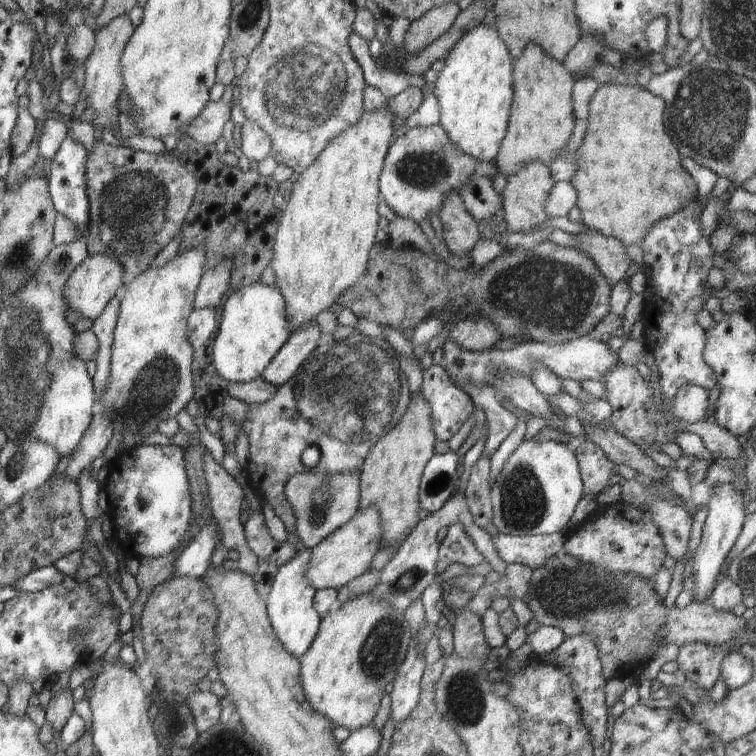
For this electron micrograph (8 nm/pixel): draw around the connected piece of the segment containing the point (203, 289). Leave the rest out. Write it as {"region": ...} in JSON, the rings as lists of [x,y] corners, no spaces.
{"region":[[[224,262],[218,264],[216,268],[205,270],[202,273],[202,278],[200,278],[200,284],[198,285],[198,290],[196,290],[192,308],[196,310],[216,308],[220,304],[226,290],[230,287],[228,278],[230,278],[230,270],[228,270],[228,266]]]}

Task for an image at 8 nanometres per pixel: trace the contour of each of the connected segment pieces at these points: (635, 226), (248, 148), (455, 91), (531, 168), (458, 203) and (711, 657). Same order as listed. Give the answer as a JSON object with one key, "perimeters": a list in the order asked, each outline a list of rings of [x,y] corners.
{"perimeters":[[[[602,83],[599,85],[596,92],[594,92],[592,98],[590,98],[589,107],[590,111],[587,118],[588,124],[586,127],[586,134],[584,135],[582,144],[577,148],[576,152],[578,168],[576,168],[576,174],[574,174],[570,180],[572,186],[574,186],[576,190],[576,194],[578,194],[578,202],[576,202],[576,206],[580,208],[583,224],[589,226],[590,229],[594,229],[596,232],[600,232],[600,234],[603,234],[604,236],[620,240],[625,247],[632,244],[641,244],[642,240],[644,240],[644,236],[648,234],[648,230],[650,230],[650,226],[652,226],[654,222],[660,222],[662,218],[668,218],[668,216],[680,212],[682,206],[688,206],[688,204],[692,204],[692,202],[699,200],[698,186],[696,186],[696,182],[694,182],[690,173],[686,171],[686,169],[683,169],[680,164],[681,154],[678,152],[676,146],[674,146],[672,139],[668,136],[668,133],[664,128],[663,116],[665,104],[662,98],[652,94],[652,92],[640,85],[622,86],[620,84]]],[[[247,120],[246,124],[238,129],[236,135],[241,136],[241,139],[236,139],[236,141],[239,142],[243,154],[251,161],[260,162],[271,155],[272,140],[257,122]]],[[[476,24],[469,29],[455,44],[445,57],[445,64],[439,72],[438,79],[432,84],[433,93],[440,105],[440,126],[448,134],[448,140],[462,150],[464,154],[478,161],[493,162],[498,156],[500,145],[506,131],[510,109],[514,98],[514,68],[513,58],[508,52],[504,42],[500,40],[498,32],[493,25]]],[[[530,162],[522,170],[518,170],[516,174],[506,176],[506,180],[506,189],[501,195],[503,196],[503,220],[506,222],[508,232],[521,231],[524,234],[531,234],[538,226],[551,218],[544,210],[548,194],[555,183],[552,180],[549,166],[542,164],[542,162]]],[[[448,191],[438,215],[448,250],[454,256],[470,257],[471,250],[482,236],[478,232],[478,222],[468,214],[460,193]]],[[[688,642],[678,650],[676,662],[679,669],[684,672],[685,678],[696,682],[702,690],[711,690],[720,678],[720,665],[724,656],[728,654],[727,648],[723,645]]]]}

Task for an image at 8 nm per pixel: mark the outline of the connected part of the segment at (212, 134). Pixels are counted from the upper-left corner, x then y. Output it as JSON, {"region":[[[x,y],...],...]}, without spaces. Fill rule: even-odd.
{"region":[[[231,84],[225,86],[222,98],[218,102],[209,101],[200,112],[200,116],[194,118],[186,128],[186,133],[199,144],[214,144],[222,136],[226,122],[231,120],[232,90]]]}

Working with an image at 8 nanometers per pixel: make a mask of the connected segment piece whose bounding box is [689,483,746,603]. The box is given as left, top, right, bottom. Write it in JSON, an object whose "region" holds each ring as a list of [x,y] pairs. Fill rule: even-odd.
{"region":[[[716,484],[712,486],[709,502],[707,504],[708,515],[702,528],[701,542],[697,547],[692,562],[694,562],[694,578],[689,580],[693,587],[690,599],[696,603],[709,603],[709,598],[714,590],[716,578],[720,574],[722,562],[729,555],[738,536],[743,529],[746,511],[743,504],[743,492],[735,489],[733,484]]]}

